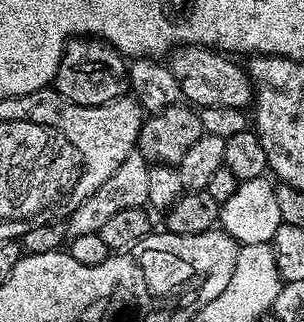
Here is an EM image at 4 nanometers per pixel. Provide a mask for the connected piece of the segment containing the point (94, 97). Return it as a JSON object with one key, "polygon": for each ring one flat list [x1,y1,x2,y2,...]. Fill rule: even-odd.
{"polygon":[[74,37,66,43,58,63,54,88,71,105,105,105,129,92,128,66,124,54,99,37]]}

